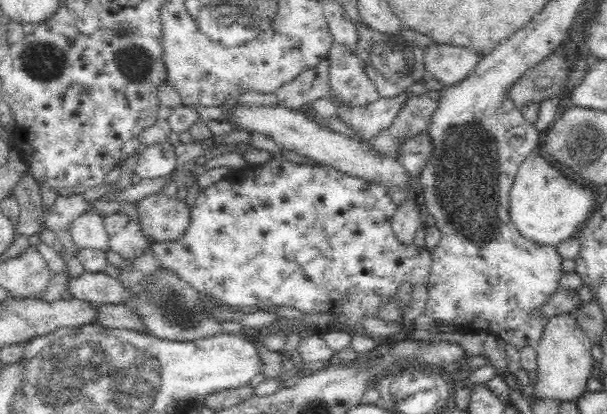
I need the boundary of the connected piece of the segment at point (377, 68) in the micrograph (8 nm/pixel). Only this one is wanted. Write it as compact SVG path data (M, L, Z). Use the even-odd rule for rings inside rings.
M357 21L355 53L363 63L365 74L378 88L381 97L397 96L412 84L420 82L427 76L424 69L423 53L417 45L406 43L401 34L380 33Z

